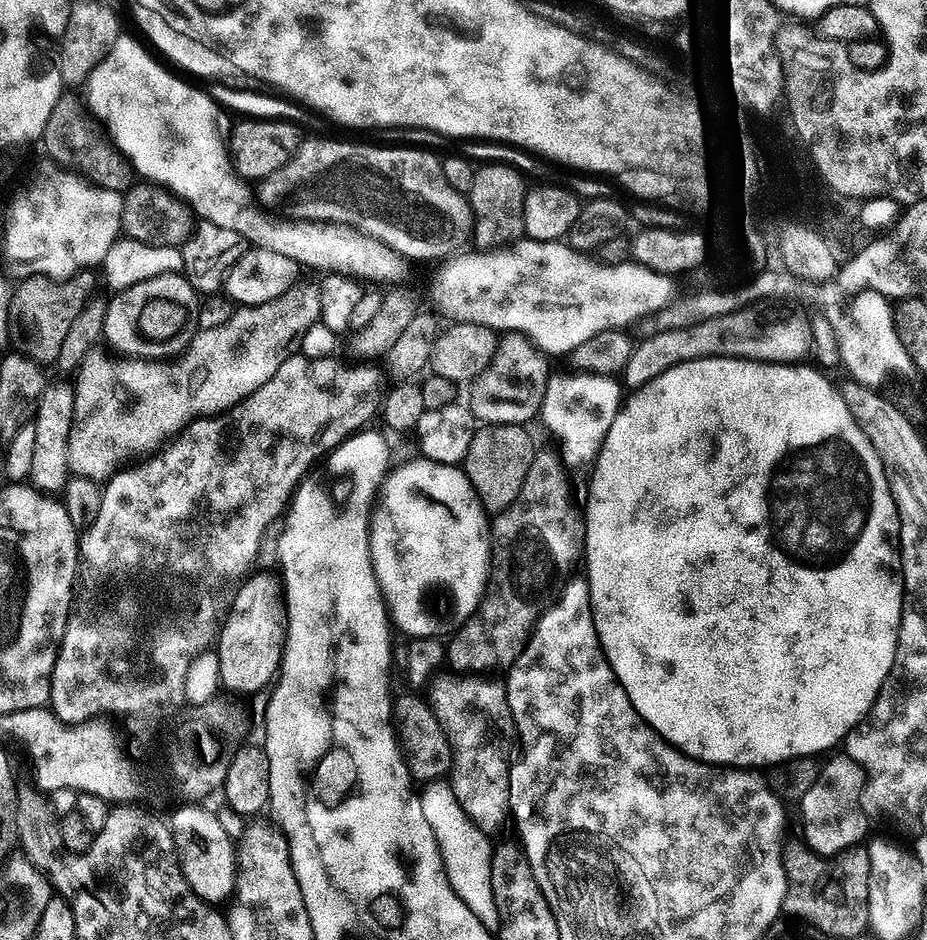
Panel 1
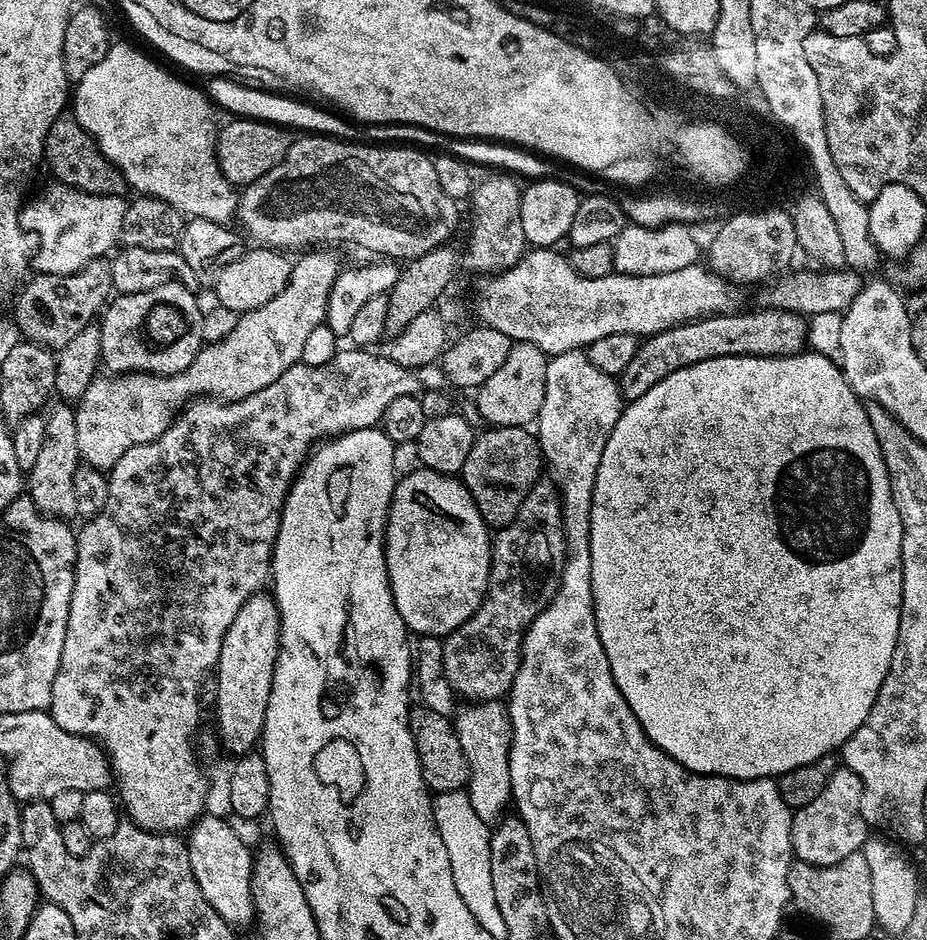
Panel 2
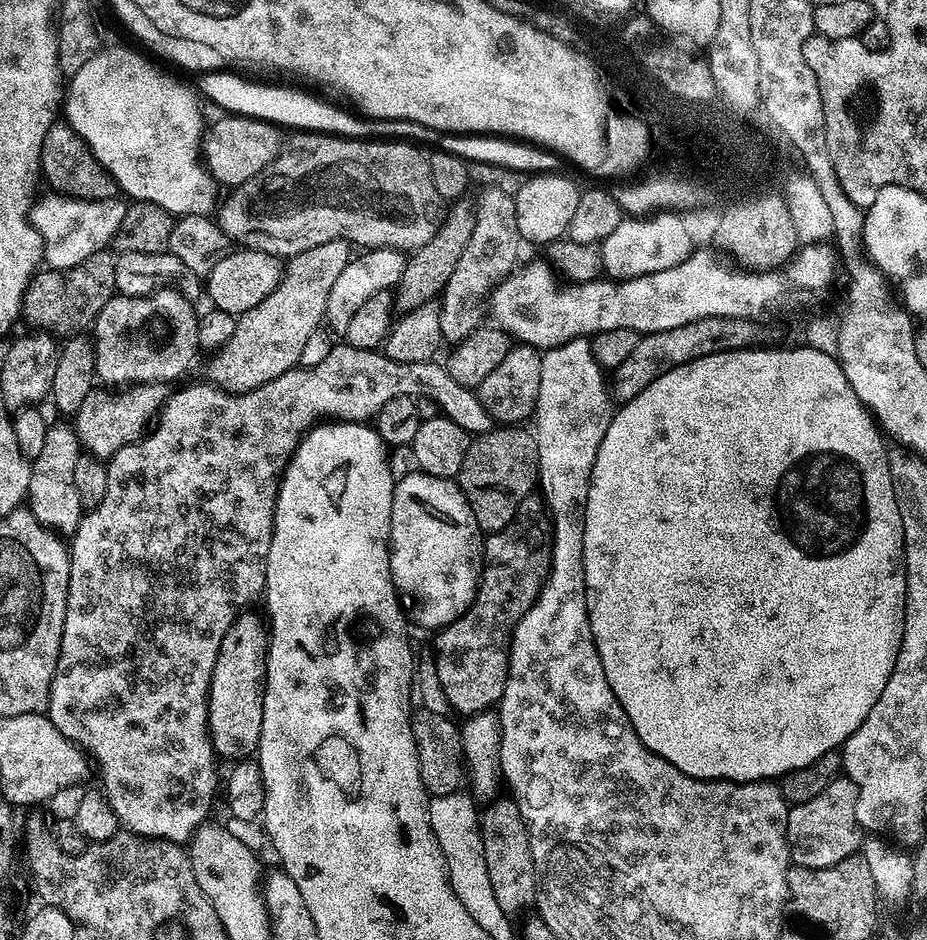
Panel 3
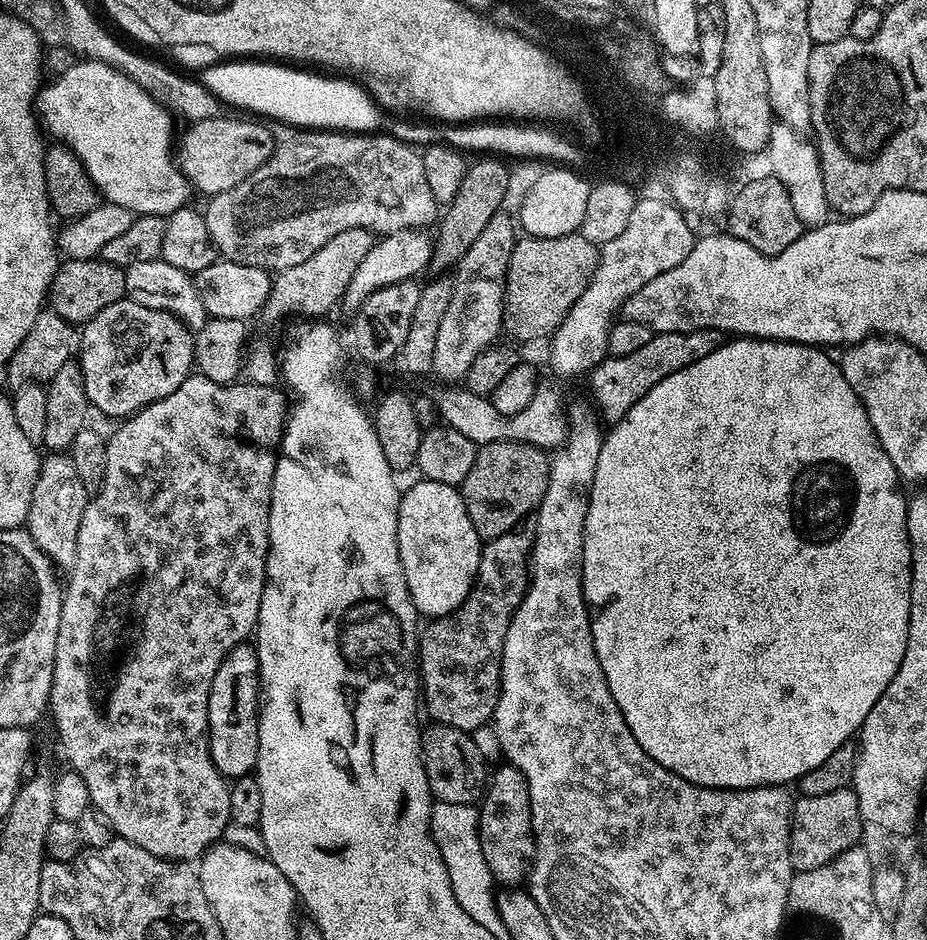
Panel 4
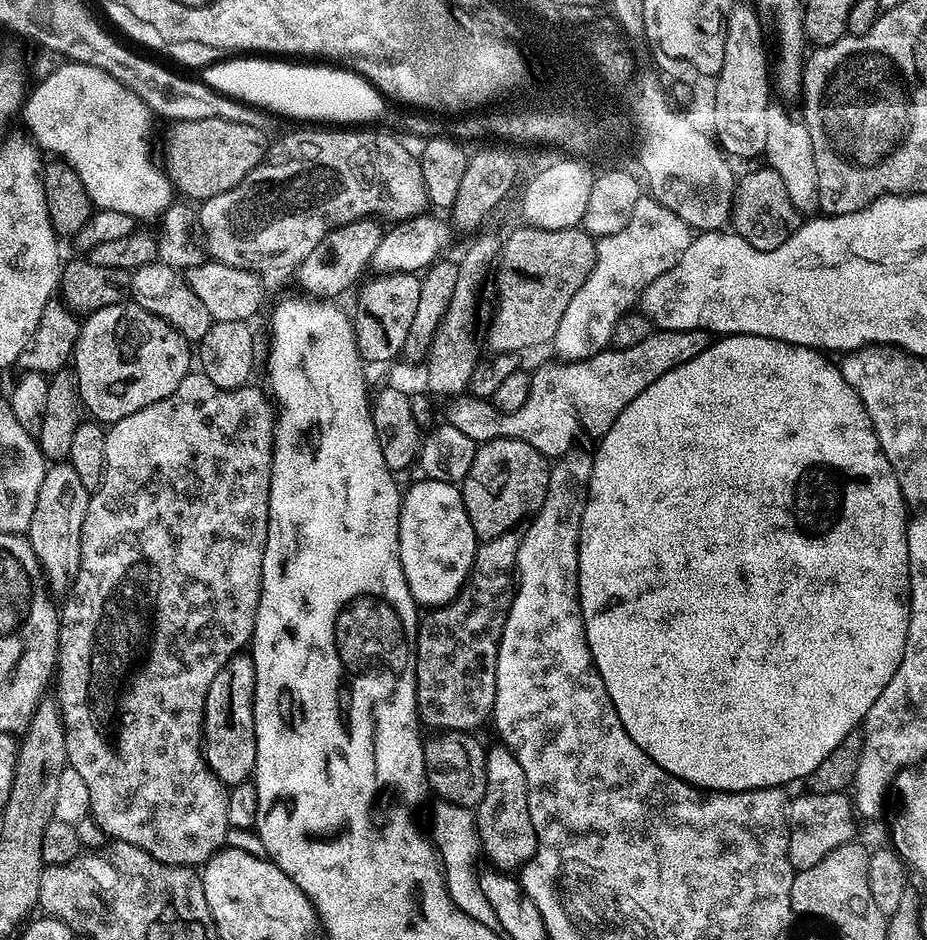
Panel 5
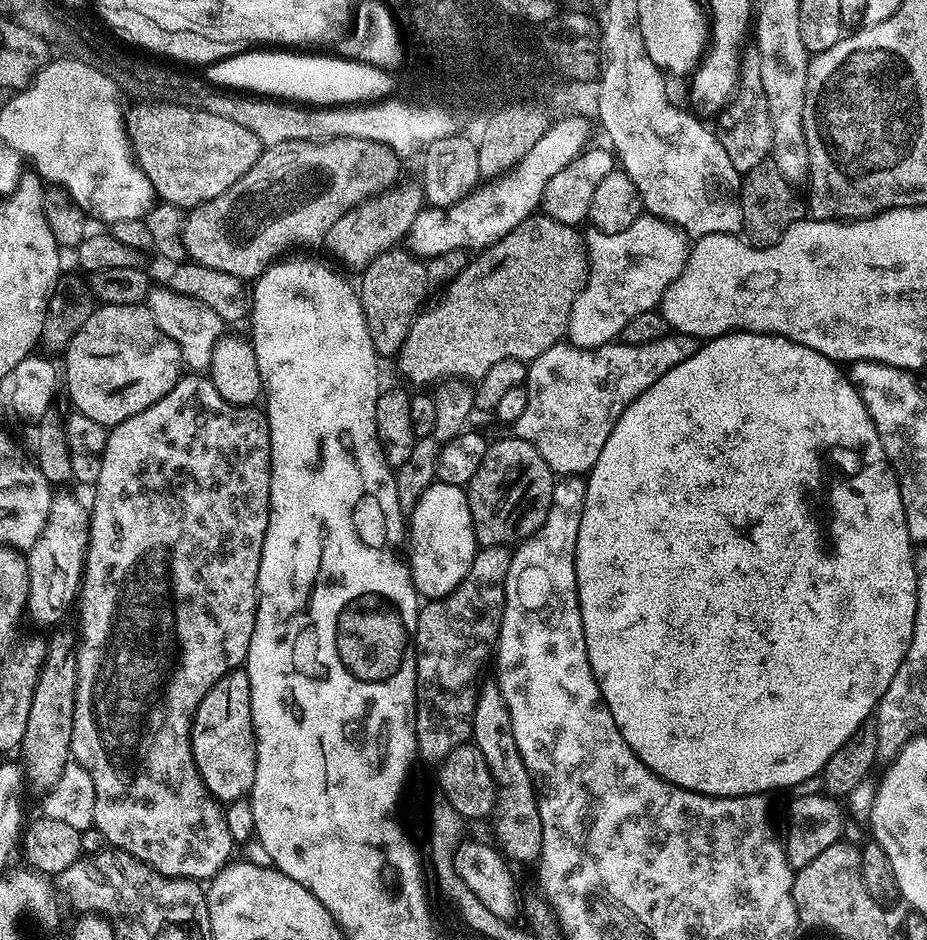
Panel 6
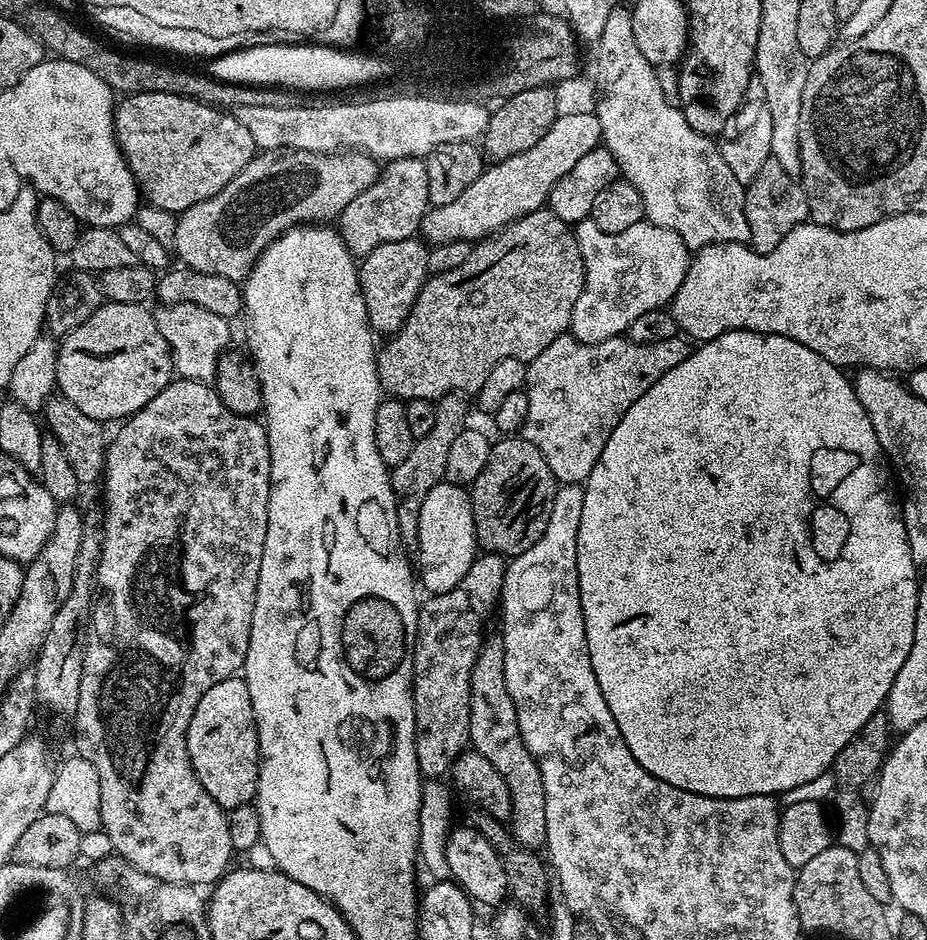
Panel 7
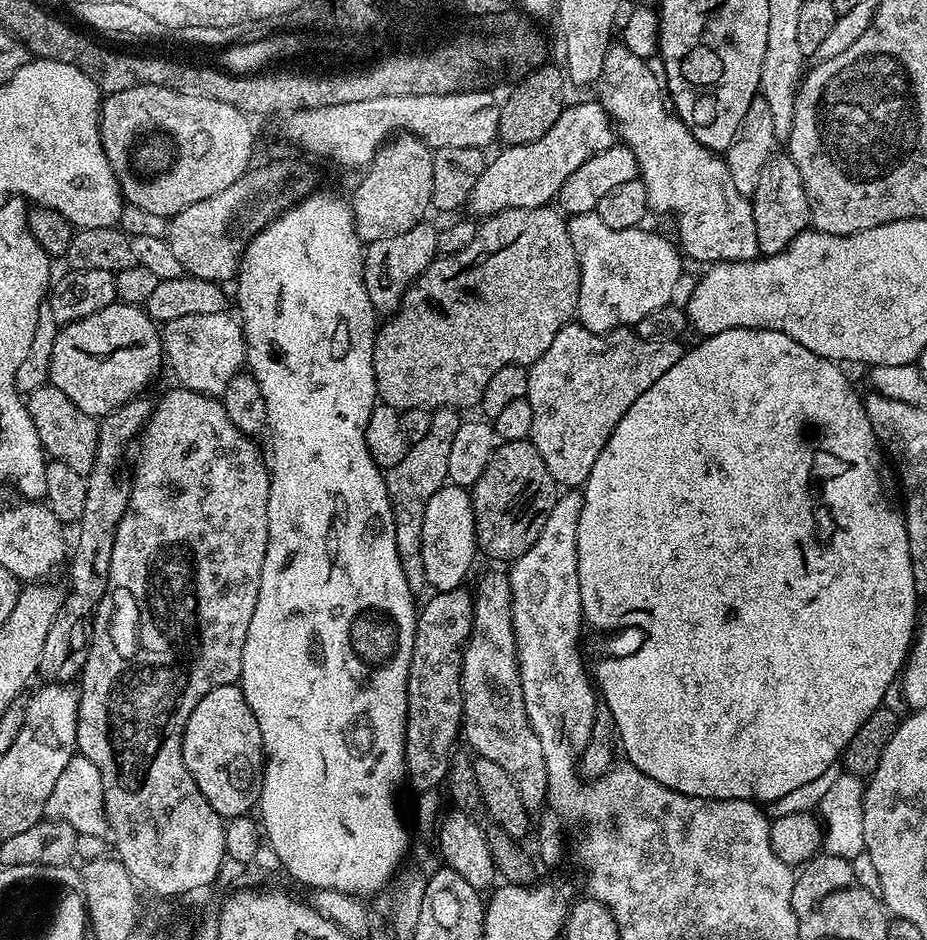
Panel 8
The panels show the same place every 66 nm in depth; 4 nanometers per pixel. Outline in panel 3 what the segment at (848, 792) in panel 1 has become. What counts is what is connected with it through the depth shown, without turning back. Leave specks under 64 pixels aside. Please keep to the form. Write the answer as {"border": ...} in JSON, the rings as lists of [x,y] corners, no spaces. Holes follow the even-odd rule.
{"border":[[[841,774],[818,794],[818,798],[810,798],[805,804],[793,804],[788,809],[788,855],[791,863],[798,868],[825,868],[842,862],[842,858],[850,858],[861,851],[866,839],[856,815],[858,814],[858,790],[854,782]]]}

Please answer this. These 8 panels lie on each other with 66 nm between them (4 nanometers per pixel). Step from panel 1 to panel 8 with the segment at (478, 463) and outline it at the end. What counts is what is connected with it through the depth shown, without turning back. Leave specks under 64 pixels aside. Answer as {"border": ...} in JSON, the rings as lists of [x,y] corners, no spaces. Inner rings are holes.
{"border":[[[506,440],[497,443],[490,462],[486,462],[486,470],[482,470],[482,478],[470,491],[477,549],[492,560],[511,562],[522,558],[538,542],[538,534],[542,534],[542,526],[546,526],[546,518],[554,510],[558,485],[531,442]]]}

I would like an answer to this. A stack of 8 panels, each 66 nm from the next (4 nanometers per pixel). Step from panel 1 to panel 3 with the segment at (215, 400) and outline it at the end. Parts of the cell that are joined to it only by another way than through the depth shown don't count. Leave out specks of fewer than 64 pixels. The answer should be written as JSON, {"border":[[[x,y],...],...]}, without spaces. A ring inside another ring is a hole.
{"border":[[[338,239],[322,242],[322,246],[314,246],[314,250],[302,250],[302,254],[291,257],[283,265],[282,275],[275,290],[266,294],[266,298],[262,298],[262,302],[258,302],[254,310],[246,310],[236,317],[234,334],[230,334],[230,338],[218,354],[220,358],[216,362],[215,383],[230,392],[249,392],[286,374],[286,370],[297,367],[303,361],[300,359],[303,358],[316,327],[325,323],[326,298],[330,298],[330,289],[334,286],[334,281],[338,279],[338,274],[342,274],[342,270],[346,270],[353,255],[353,245],[347,240]],[[163,384],[137,385],[121,392],[124,392],[121,396],[106,396],[99,390],[93,390],[74,415],[74,431],[79,436],[81,445],[93,456],[110,458],[122,446],[141,439],[163,408],[166,399]]]}

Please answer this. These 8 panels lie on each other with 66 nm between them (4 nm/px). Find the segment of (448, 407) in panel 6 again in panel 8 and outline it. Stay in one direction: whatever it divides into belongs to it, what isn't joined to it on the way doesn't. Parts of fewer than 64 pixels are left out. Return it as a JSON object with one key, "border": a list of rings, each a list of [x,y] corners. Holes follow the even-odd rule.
{"border":[[[437,408],[432,412],[429,433],[421,441],[409,445],[402,462],[385,471],[387,494],[391,499],[394,520],[395,546],[398,548],[402,572],[414,594],[425,591],[428,585],[422,561],[422,525],[426,504],[444,487],[448,480],[451,443],[463,424],[461,413],[454,408]]]}

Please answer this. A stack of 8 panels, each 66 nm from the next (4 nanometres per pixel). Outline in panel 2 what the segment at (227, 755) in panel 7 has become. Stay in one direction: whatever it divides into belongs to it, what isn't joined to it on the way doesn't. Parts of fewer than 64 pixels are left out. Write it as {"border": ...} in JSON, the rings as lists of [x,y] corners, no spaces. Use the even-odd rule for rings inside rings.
{"border":[[[259,590],[254,593],[253,596],[247,601],[238,614],[234,614],[234,622],[230,622],[230,630],[226,630],[226,638],[222,638],[222,650],[220,651],[220,657],[216,660],[216,667],[214,669],[214,675],[216,675],[216,720],[220,723],[220,740],[224,743],[224,748],[228,752],[233,752],[233,757],[239,758],[245,754],[251,753],[252,748],[261,743],[262,733],[264,731],[264,711],[268,705],[268,695],[272,689],[272,671],[276,665],[276,655],[280,649],[280,611],[276,608],[276,601],[267,591]]]}

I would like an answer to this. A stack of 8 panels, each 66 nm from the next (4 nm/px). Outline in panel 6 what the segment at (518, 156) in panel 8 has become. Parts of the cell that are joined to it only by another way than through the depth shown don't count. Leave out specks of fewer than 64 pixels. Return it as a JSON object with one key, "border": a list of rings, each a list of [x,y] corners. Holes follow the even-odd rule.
{"border":[[[566,117],[549,123],[546,134],[534,142],[534,147],[527,152],[526,158],[522,158],[522,162],[518,162],[503,176],[483,183],[449,208],[421,208],[418,218],[414,218],[414,224],[408,230],[407,251],[417,258],[427,258],[459,248],[483,250],[510,234],[514,226],[518,226],[541,207],[546,182],[550,182],[558,170],[570,166],[570,162],[574,162],[574,158],[578,158],[589,147],[591,126],[586,117]]]}

